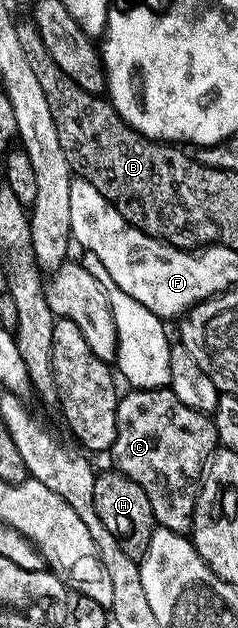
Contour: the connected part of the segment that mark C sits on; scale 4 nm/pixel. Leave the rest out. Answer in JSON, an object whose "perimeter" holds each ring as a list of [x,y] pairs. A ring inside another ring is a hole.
{"perimeter":[[[130,388],[119,397],[116,412],[116,440],[112,447],[114,454],[113,469],[127,474],[144,492],[148,492],[148,500],[152,504],[155,523],[174,533],[185,535],[194,524],[194,504],[196,489],[186,478],[186,470],[204,470],[216,447],[219,445],[217,428],[205,413],[186,407],[177,399],[171,389],[140,390]],[[194,422],[198,422],[198,446],[186,446],[186,434],[194,434]]]}

